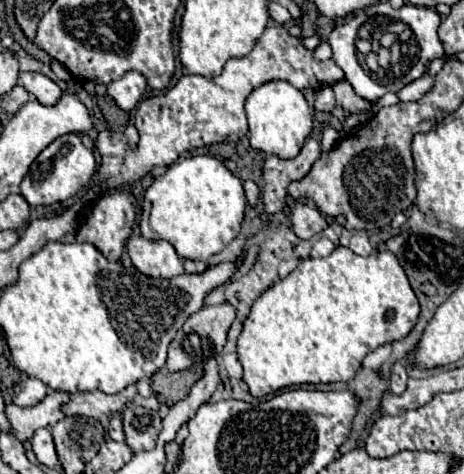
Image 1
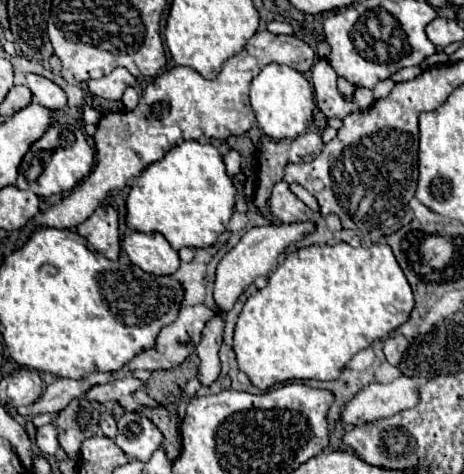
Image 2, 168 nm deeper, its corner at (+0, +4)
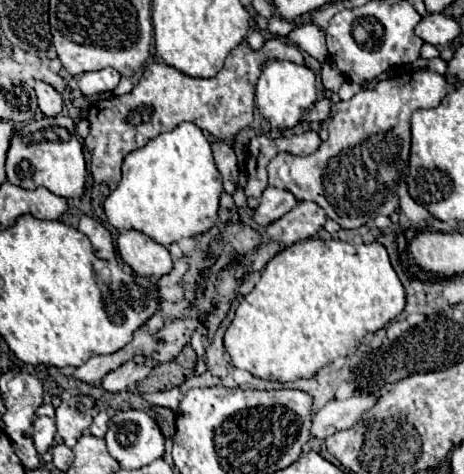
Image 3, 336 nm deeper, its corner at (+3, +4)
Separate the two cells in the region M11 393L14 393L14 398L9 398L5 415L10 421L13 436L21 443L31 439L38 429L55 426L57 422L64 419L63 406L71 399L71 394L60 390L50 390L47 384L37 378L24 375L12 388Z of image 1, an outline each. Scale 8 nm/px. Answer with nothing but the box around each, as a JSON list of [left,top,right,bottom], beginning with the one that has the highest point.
[[9,375,49,408],[5,390,71,443]]

